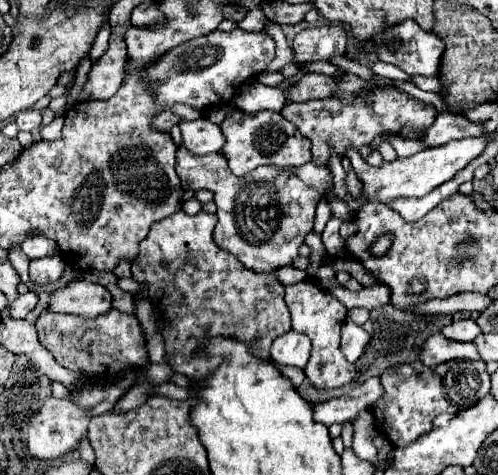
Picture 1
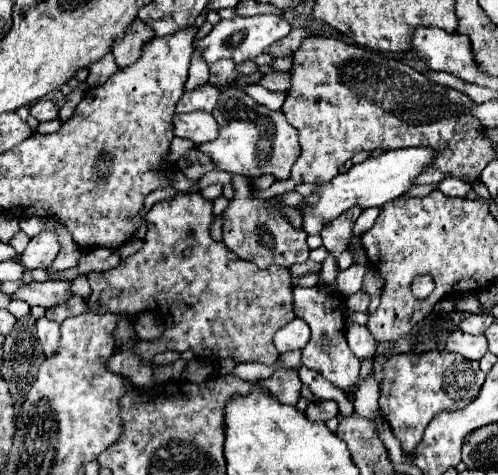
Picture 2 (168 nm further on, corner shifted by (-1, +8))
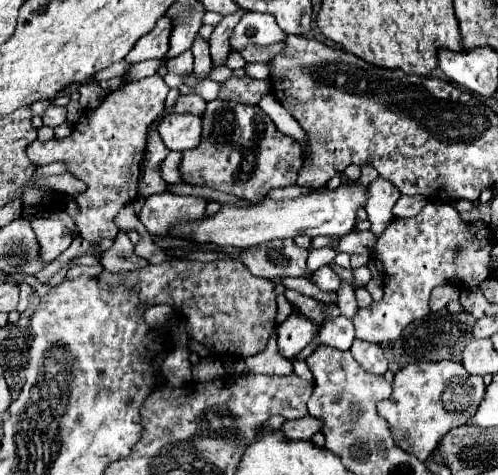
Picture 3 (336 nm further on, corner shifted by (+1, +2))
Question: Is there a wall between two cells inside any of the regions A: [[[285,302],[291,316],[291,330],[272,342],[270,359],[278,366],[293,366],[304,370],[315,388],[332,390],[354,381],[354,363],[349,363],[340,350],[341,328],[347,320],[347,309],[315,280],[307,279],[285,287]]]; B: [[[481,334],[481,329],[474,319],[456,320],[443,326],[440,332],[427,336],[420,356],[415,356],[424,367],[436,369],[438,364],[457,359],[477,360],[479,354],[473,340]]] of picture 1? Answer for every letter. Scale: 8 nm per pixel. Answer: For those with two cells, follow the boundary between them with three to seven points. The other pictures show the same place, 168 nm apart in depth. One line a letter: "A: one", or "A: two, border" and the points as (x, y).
A: two, border (291, 330), (300, 331), (310, 341), (310, 355), (304, 369)
B: two, border (439, 332), (449, 339), (472, 343)

